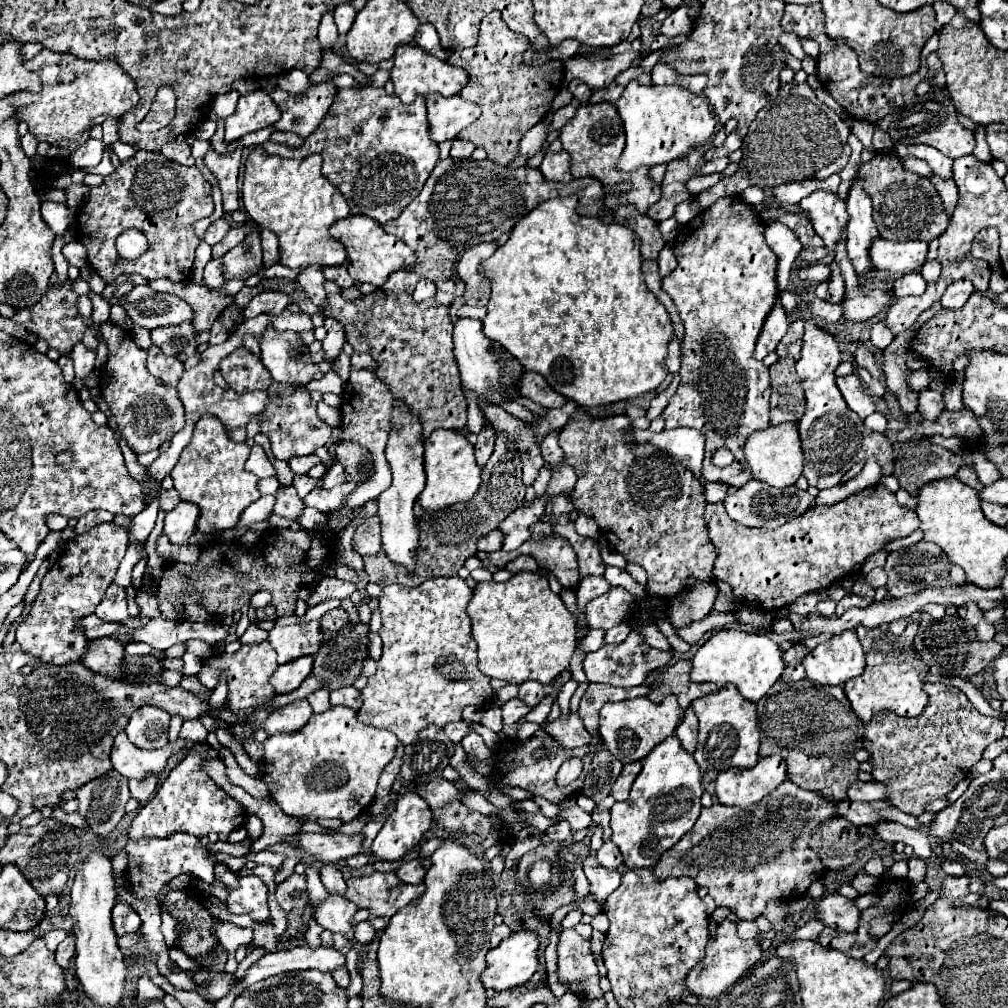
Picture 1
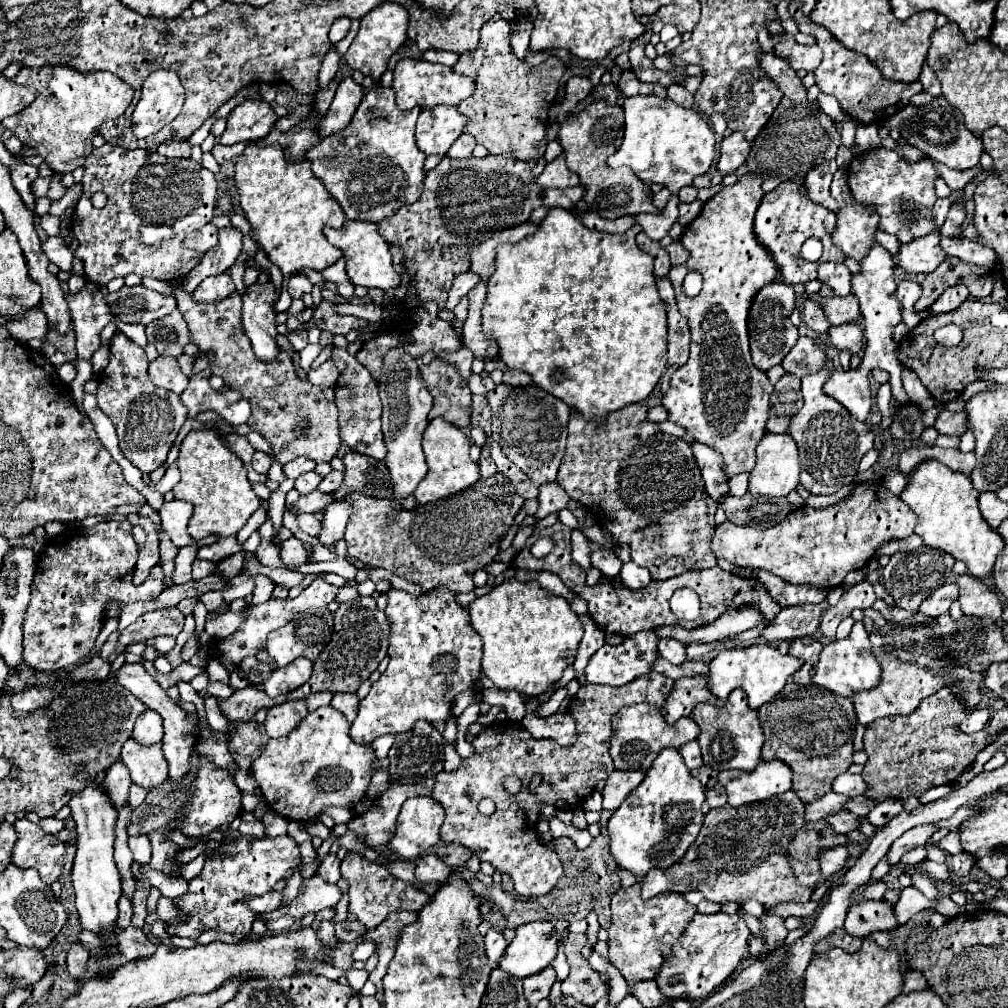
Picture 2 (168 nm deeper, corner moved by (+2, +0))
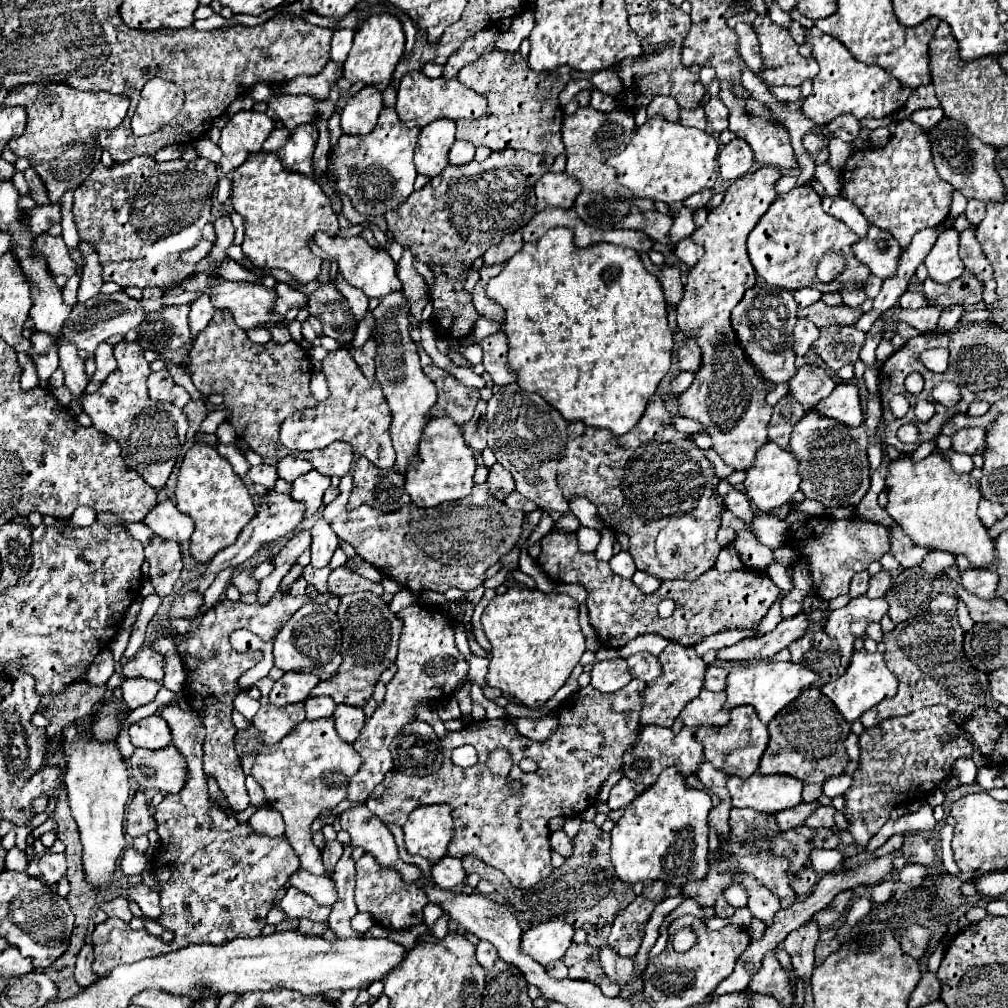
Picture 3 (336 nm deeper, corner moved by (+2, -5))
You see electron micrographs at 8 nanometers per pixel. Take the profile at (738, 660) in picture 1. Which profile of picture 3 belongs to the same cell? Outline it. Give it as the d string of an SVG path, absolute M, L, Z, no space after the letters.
M759 661L749 665L737 665L729 673L727 681L727 705L725 709L731 711L739 705L751 705L755 707L759 719L769 725L769 721L791 701L795 701L803 689L811 687L817 681L817 673L811 669L797 665L797 663L777 663L777 661Z

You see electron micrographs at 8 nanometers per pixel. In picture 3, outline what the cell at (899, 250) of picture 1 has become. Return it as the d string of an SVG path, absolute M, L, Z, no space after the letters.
M945 229L939 235L925 265L935 283L951 283L963 275L965 265L959 257L959 233L955 229Z

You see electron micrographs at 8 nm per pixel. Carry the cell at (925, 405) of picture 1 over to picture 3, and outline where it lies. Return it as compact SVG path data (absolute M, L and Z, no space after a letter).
M967 427L967 429L959 429L953 435L953 451L957 453L967 453L967 455L975 455L975 453L983 453L987 449L987 441L985 441L985 431L979 427Z

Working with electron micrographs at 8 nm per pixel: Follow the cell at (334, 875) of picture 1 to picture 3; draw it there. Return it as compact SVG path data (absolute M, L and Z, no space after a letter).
M337 839L333 841L333 843L329 843L329 845L325 845L325 849L323 849L323 863L325 863L325 867L327 867L327 871L329 871L329 875L333 873L333 867L335 867L335 863L341 859L341 855L343 855L343 843L339 843Z

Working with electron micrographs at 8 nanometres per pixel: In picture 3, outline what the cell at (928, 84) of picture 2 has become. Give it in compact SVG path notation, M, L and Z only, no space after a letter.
M923 85L923 87L917 87L911 97L907 99L907 103L903 105L901 111L895 113L895 119L907 119L911 113L919 111L919 109L925 109L925 107L939 107L939 99L935 97L935 91L933 91L933 85Z

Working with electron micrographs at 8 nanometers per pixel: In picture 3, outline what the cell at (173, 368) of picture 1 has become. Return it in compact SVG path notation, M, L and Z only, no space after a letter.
M167 369L151 373L147 387L149 387L149 397L155 401L167 401L177 407L185 407L189 403L189 393L173 381Z

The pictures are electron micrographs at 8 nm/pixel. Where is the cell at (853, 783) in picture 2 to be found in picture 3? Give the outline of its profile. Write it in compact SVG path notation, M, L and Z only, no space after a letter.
M835 775L835 777L829 777L825 783L823 783L823 793L829 795L829 797L837 797L837 795L843 795L851 785L851 777L849 775Z

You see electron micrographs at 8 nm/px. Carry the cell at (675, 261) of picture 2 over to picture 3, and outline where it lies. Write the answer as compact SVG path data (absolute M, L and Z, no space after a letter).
M685 237L685 239L681 239L681 241L677 243L675 255L677 255L677 259L679 259L681 263L693 267L693 265L697 265L697 261L703 257L703 247L701 247L701 245L695 245L695 243L691 241L691 237Z

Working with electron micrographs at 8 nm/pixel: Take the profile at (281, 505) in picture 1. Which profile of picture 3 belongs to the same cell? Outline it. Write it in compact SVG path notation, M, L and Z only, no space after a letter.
M319 519L313 529L313 543L311 543L311 565L313 567L327 567L337 545L339 545L339 537L335 535L335 531L331 529L331 523L325 519Z

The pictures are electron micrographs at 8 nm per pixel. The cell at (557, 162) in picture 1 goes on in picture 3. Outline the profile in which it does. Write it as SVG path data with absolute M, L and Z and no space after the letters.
M545 173L537 185L537 205L535 211L543 211L545 207L561 207L569 209L573 207L575 197L581 191L581 183L575 177L569 177L565 173Z

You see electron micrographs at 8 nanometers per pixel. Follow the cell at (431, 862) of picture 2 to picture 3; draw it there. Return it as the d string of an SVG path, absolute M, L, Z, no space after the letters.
M449 855L443 861L439 861L439 865L433 865L431 873L433 873L435 883L443 889L453 889L455 885L463 883L467 877L467 873L461 865L461 859L455 859Z

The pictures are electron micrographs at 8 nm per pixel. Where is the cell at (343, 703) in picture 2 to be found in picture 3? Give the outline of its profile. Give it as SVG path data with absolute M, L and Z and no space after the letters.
M337 705L335 713L333 713L333 719L335 719L337 733L347 743L353 743L359 737L363 725L365 725L363 709L355 709L351 705Z

